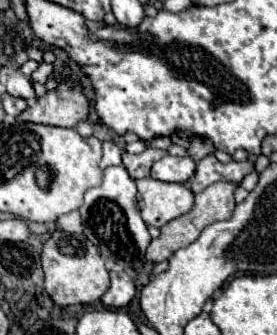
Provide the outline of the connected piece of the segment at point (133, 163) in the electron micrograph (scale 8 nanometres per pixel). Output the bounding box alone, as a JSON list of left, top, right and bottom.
[122,149,166,179]

